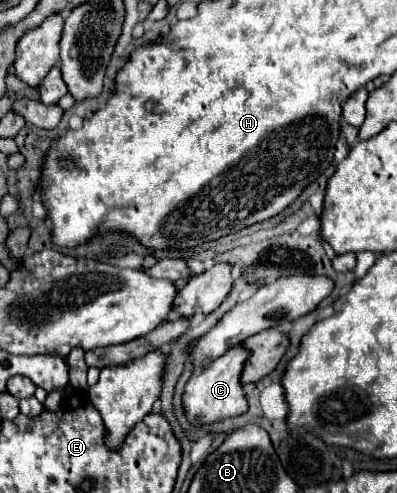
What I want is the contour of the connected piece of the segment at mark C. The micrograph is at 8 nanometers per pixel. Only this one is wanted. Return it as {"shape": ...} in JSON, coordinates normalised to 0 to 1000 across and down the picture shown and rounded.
{"shape":[[[610,698],[594,706],[579,706],[579,714],[564,714],[564,722],[554,722],[554,730],[539,730],[524,746],[504,751],[499,759],[489,759],[463,791],[463,828],[469,828],[469,844],[489,864],[514,864],[514,860],[539,860],[559,848],[579,848],[579,844],[605,844],[625,832],[625,811],[620,799],[610,791],[610,751],[615,738],[625,734],[630,710],[615,706]]]}

